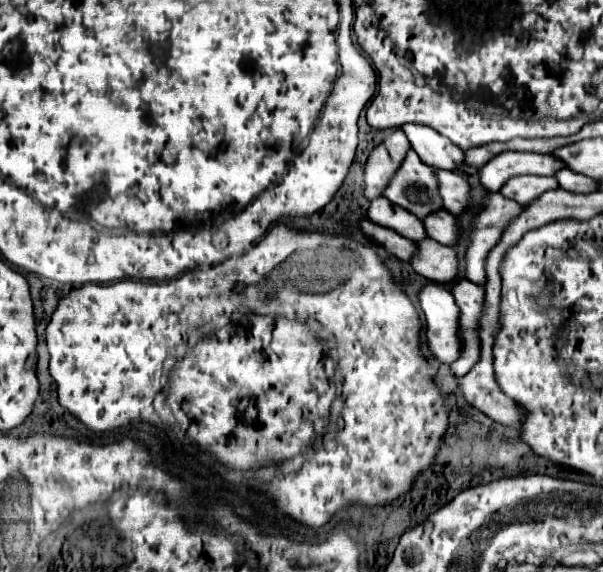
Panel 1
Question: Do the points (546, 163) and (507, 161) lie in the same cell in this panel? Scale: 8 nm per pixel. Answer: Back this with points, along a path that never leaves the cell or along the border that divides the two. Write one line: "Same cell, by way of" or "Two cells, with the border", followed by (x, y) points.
Same cell, by way of (542, 170), (514, 158)

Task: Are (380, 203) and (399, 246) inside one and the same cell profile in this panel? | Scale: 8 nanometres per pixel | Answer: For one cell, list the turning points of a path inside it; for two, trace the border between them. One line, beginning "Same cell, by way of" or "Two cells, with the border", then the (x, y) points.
Two cells, with the border (365, 215), (372, 222), (384, 226), (384, 228), (389, 228), (401, 234), (404, 238), (417, 243)

